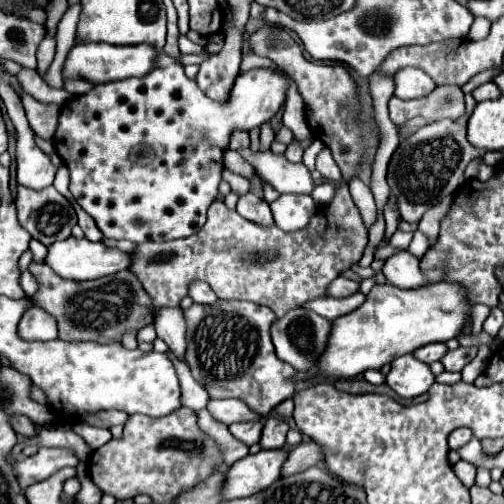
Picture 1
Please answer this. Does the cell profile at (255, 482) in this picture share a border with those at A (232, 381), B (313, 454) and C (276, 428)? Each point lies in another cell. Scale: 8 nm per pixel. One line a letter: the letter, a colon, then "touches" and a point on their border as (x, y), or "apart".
A: apart
B: touches (283, 463)
C: touches (272, 448)

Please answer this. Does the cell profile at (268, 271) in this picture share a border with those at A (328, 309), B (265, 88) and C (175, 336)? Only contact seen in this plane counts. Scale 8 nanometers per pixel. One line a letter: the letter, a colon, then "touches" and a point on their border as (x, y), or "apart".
A: touches (313, 299)
B: touches (186, 236)
C: touches (169, 306)

